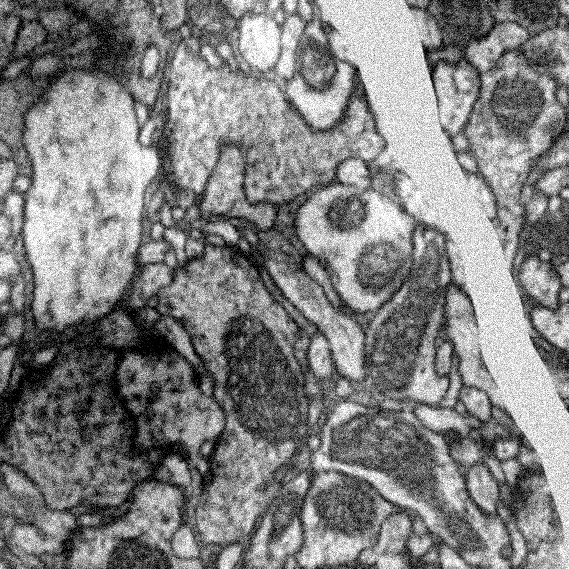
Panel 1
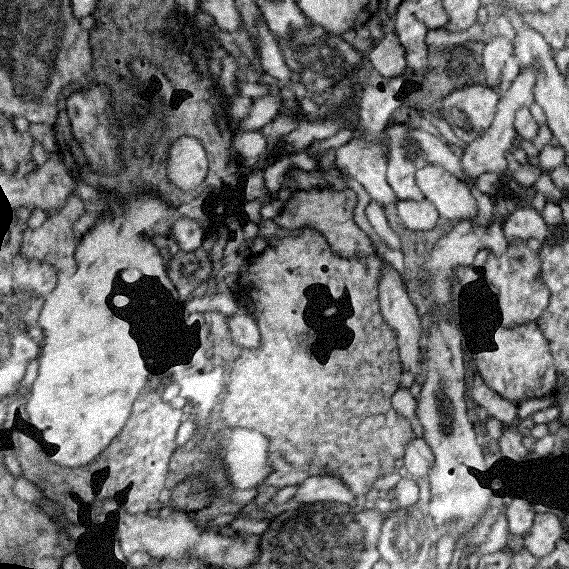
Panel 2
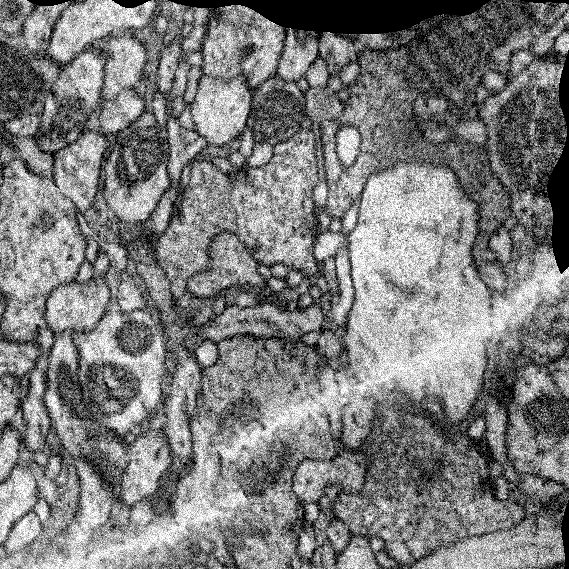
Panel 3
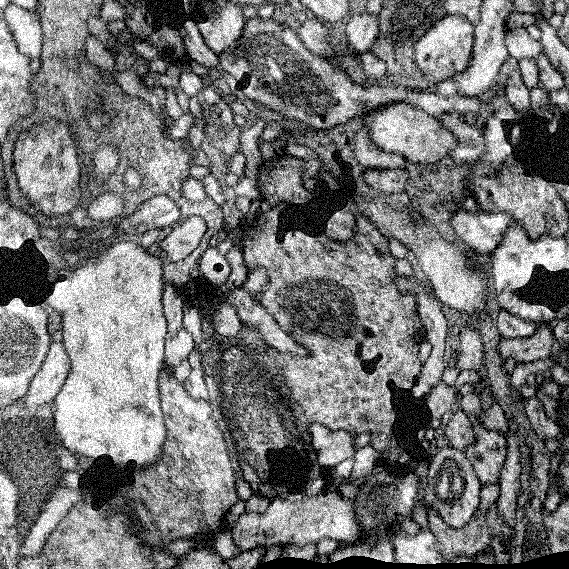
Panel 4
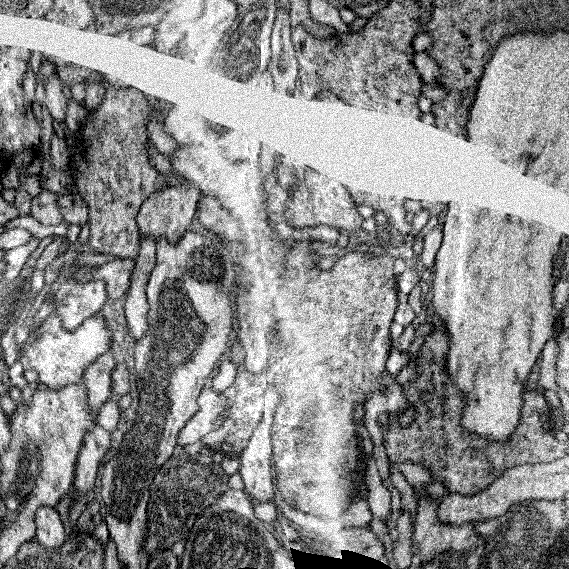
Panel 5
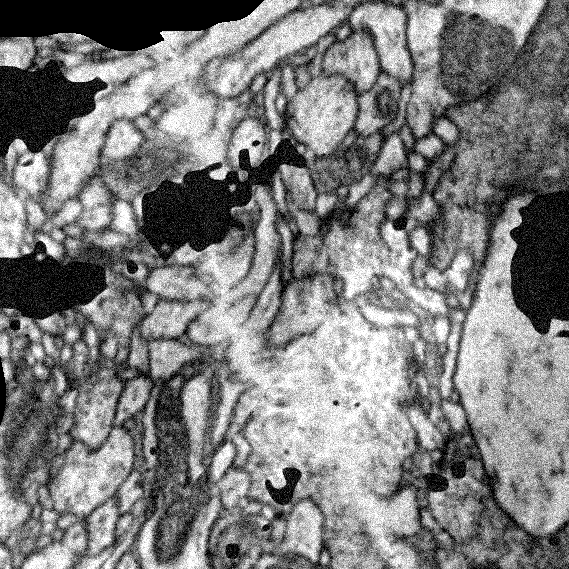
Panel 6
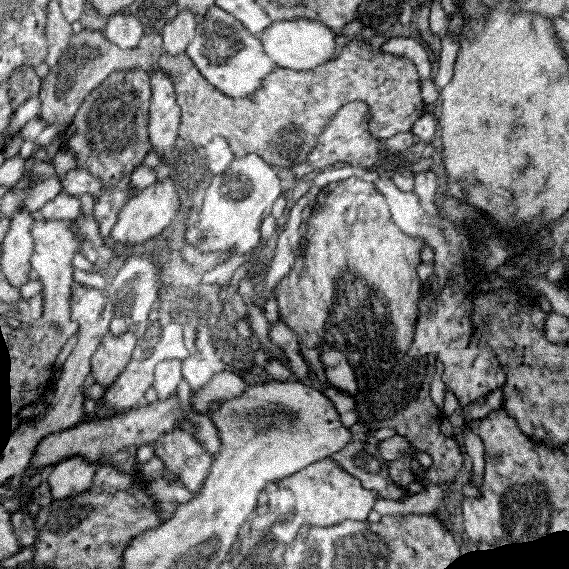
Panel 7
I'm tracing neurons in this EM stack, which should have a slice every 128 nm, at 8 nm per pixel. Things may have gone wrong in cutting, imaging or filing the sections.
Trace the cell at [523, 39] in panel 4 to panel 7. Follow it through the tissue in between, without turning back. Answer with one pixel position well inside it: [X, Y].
[126, 31]

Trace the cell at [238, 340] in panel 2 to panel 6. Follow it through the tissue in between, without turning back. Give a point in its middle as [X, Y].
[428, 434]

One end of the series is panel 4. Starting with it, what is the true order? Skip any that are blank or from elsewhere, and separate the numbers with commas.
4, 2, 6, 5, 3, 1, 7

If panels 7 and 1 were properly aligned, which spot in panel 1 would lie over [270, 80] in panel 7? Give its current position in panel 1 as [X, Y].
[279, 97]

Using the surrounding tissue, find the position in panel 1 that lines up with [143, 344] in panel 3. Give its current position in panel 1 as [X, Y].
[352, 222]

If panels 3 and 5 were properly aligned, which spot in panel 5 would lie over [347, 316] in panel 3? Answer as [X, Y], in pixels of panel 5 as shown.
[443, 238]

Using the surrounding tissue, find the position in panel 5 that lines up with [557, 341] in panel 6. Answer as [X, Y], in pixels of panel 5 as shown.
[533, 240]

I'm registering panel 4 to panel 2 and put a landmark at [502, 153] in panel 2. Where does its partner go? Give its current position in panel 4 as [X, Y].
[483, 71]

